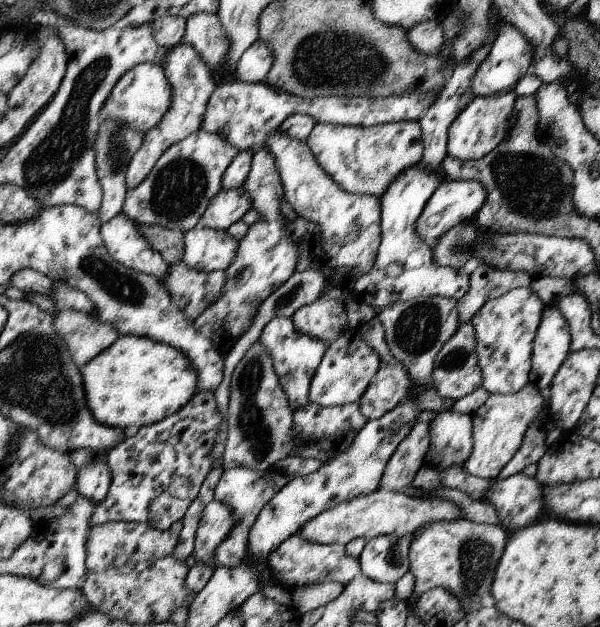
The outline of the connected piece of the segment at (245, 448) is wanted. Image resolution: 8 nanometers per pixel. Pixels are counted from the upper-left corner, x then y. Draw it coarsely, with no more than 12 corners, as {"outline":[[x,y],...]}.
{"outline":[[257,340],[231,374],[225,469],[266,471],[297,448],[289,399]]}

